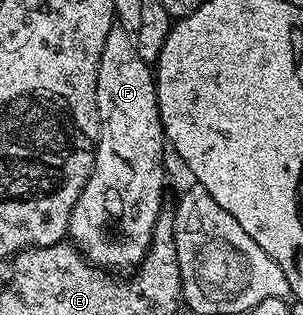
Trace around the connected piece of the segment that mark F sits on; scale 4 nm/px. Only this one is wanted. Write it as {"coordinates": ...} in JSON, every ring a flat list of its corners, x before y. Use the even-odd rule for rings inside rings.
{"coordinates":[[122,25,111,26,109,37,105,37,105,49,101,49,101,61,97,69,97,113,99,114,99,144,95,147,95,168,91,170,91,176,85,189,81,189,81,197,77,197,77,205,73,205,73,213,67,226,69,239,74,246,79,248,80,255,96,268,131,267,130,269,135,269,142,264,147,250,151,248,151,240,155,237,155,222,160,211,165,207,165,203,163,203,163,147,165,151,165,140,152,68,143,60,141,53,137,53,131,40,131,34]]}

